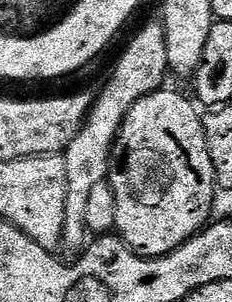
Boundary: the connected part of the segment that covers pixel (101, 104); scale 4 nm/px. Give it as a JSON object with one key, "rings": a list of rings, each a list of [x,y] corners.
{"rings":[[[163,24],[148,25],[136,33],[136,38],[124,49],[124,54],[116,61],[104,90],[92,102],[84,118],[84,125],[74,135],[62,156],[66,163],[66,211],[62,239],[58,253],[65,262],[77,261],[88,250],[90,234],[86,227],[86,210],[90,195],[98,183],[108,180],[108,164],[112,158],[112,144],[116,141],[118,131],[134,103],[155,89],[165,84],[164,76],[169,76],[170,70],[166,59],[166,39]]]}

